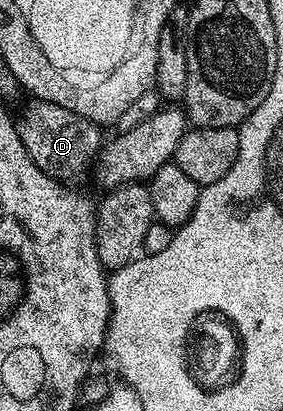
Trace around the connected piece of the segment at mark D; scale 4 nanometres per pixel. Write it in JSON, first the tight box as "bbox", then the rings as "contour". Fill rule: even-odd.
{"bbox":[16,97,102,185],"contour":[[[35,97],[29,100],[16,123],[16,131],[22,137],[22,145],[26,145],[26,153],[30,153],[34,165],[38,165],[42,173],[65,185],[72,185],[91,167],[93,170],[102,151],[102,127],[57,103]]]}

